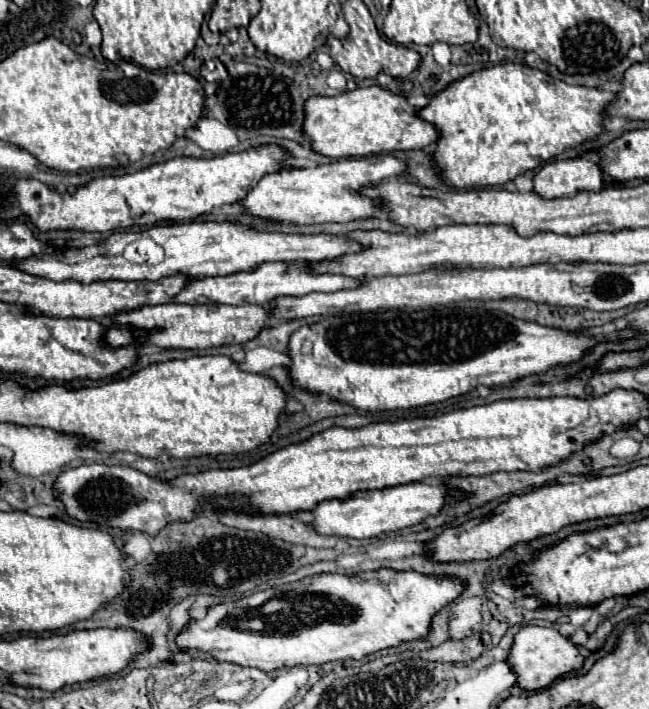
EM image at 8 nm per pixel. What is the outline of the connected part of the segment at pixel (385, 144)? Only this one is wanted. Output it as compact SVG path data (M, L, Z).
M363 87L343 91L335 97L309 97L303 105L305 119L301 131L309 141L311 151L325 157L365 157L375 153L393 153L421 149L437 141L437 129L415 115L415 107L399 95L381 87Z

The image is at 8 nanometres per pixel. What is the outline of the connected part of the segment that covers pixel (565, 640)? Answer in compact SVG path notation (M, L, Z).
M529 625L529 627L523 627L515 635L515 643L511 647L507 661L511 663L511 667L517 675L519 687L523 687L527 691L535 691L535 689L543 689L543 687L551 685L561 675L579 671L583 667L585 659L579 653L579 647L569 637L563 637L557 629Z

